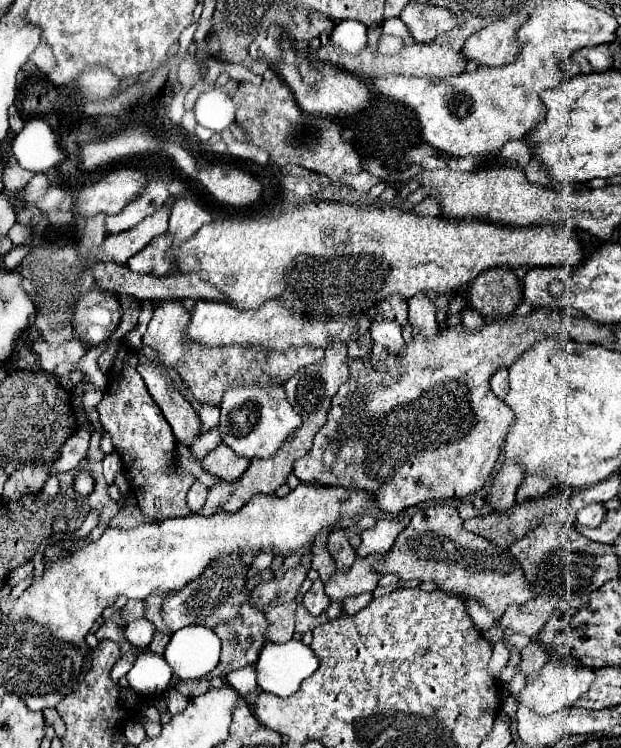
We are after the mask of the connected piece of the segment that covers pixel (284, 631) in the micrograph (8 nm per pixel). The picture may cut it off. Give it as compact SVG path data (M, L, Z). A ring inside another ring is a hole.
M294 601L266 605L262 611L266 613L266 617L270 621L270 629L266 633L268 641L286 643L288 639L292 639L292 635L294 635L294 611L296 611Z

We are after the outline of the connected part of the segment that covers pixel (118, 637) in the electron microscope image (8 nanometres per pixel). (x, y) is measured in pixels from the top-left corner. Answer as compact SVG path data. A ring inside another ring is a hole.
M116 611L110 619L106 619L104 621L104 625L96 631L96 637L102 641L102 639L112 639L112 641L116 641L116 643L120 643L120 647L122 647L122 653L128 653L128 643L124 643L124 639L122 639L122 627L124 627L124 623L122 623L122 619L120 619L120 611Z

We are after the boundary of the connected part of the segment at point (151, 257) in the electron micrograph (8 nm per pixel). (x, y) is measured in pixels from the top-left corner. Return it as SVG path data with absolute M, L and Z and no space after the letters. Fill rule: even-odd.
M170 233L156 237L148 247L144 247L144 251L140 251L140 253L136 253L128 259L128 267L136 273L146 273L146 275L154 273L156 277L168 275L170 269L172 269L168 255L166 255L170 245L172 245Z

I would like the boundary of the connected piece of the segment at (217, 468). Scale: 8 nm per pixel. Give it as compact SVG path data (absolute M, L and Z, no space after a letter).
M220 443L214 451L210 451L206 457L204 457L204 469L220 479L226 479L226 481L236 481L242 477L242 473L248 469L250 465L250 459L246 457L238 457L228 445Z

